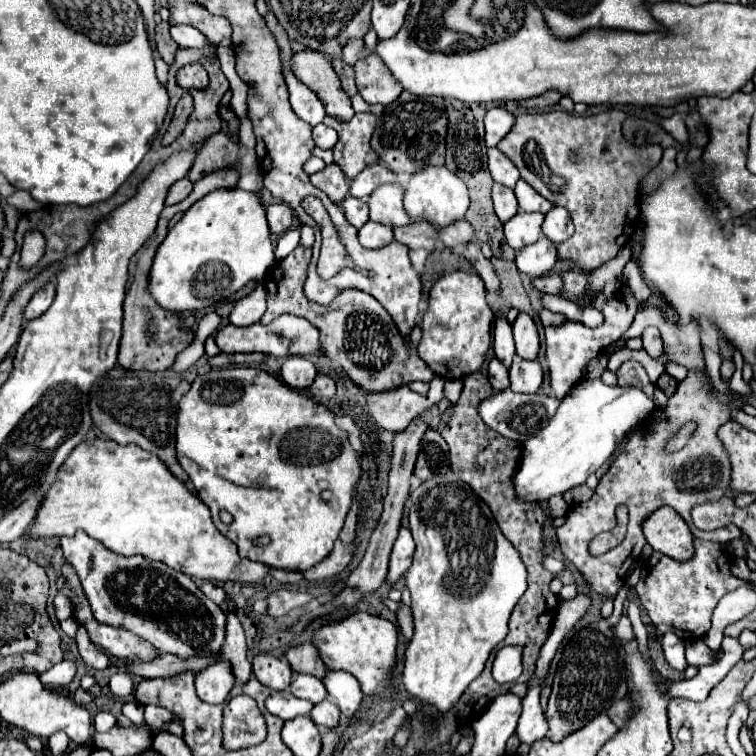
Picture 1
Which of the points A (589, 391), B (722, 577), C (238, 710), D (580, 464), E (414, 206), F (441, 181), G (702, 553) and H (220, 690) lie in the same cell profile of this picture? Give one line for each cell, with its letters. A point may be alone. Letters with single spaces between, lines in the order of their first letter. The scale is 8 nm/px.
A D
B G
C
E F
H

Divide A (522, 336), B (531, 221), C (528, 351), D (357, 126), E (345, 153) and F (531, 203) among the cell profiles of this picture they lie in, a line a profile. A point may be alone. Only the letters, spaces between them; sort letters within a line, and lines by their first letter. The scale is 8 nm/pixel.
A C
B
D E
F

